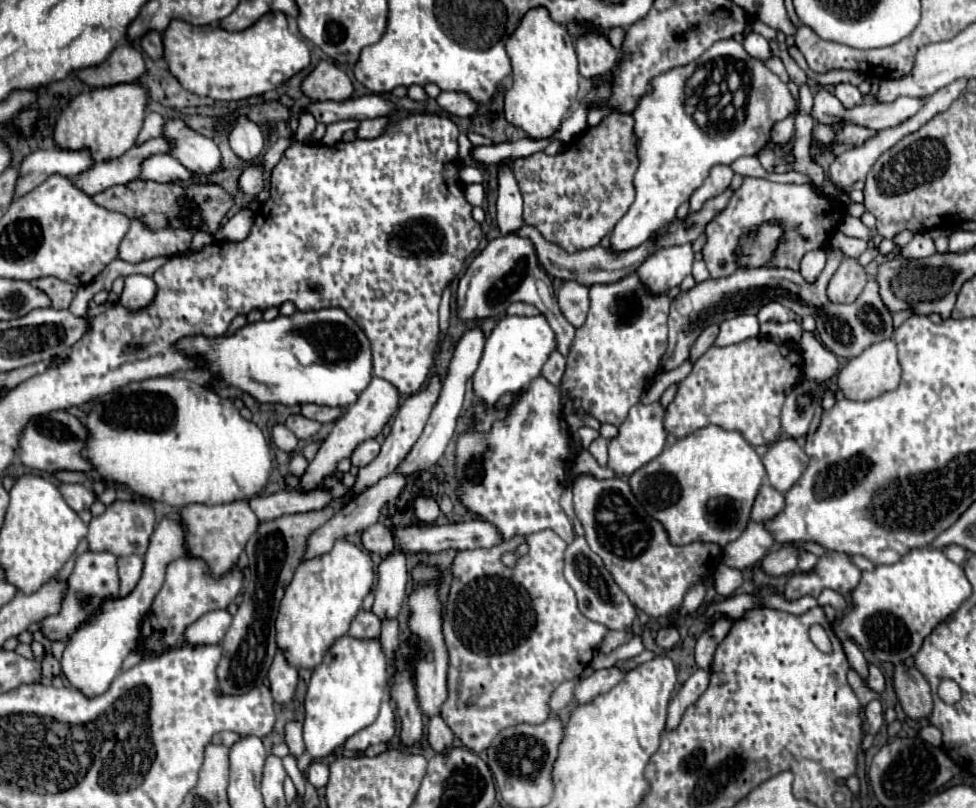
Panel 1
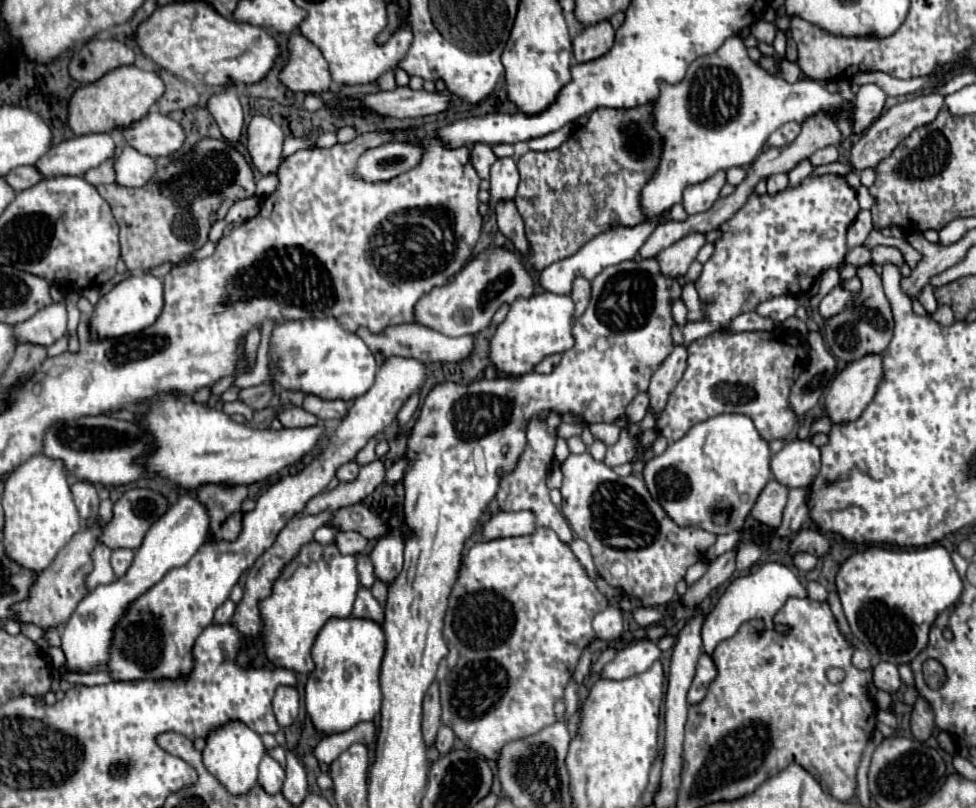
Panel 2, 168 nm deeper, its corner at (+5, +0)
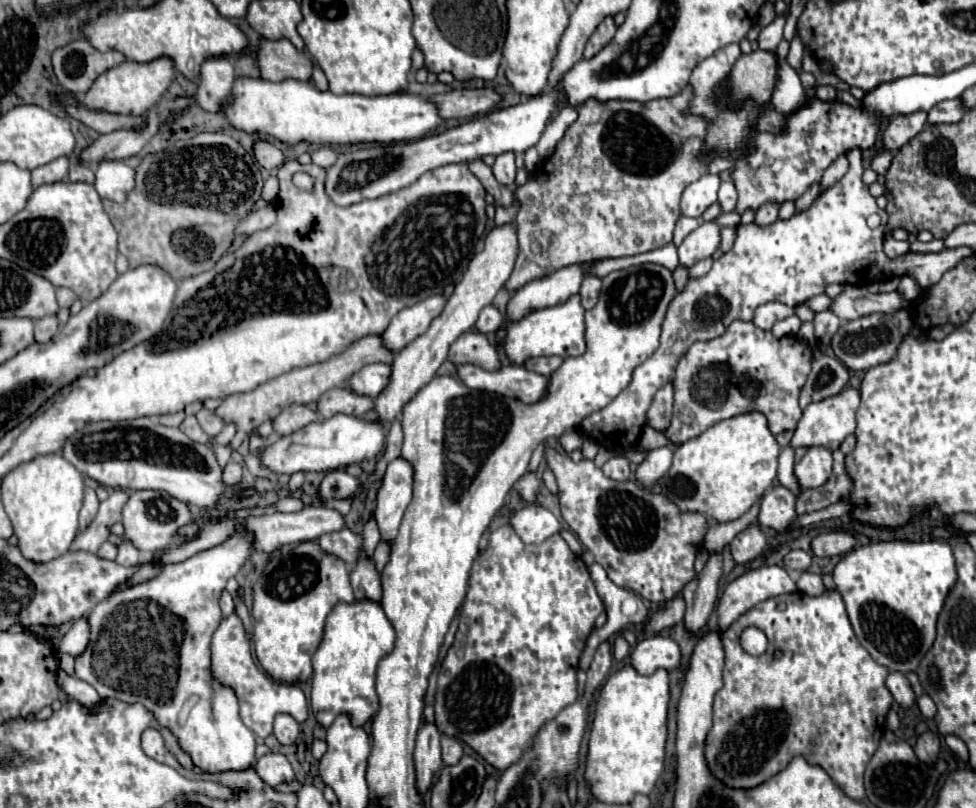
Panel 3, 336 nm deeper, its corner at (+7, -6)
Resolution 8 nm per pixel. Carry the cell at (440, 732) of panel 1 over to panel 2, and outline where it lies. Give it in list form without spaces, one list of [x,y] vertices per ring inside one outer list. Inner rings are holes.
[[[442,726],[442,728],[438,730],[438,736],[436,736],[436,744],[434,744],[434,746],[438,748],[438,752],[440,752],[442,756],[446,756],[446,754],[452,750],[452,746],[454,746],[454,732],[452,732],[452,728]]]

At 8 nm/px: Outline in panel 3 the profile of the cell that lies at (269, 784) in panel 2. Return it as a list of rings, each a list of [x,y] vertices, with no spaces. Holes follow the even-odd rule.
[[[266,754],[258,760],[256,764],[256,774],[268,784],[268,786],[278,786],[282,782],[294,780],[294,770],[290,762],[286,760],[284,754]]]

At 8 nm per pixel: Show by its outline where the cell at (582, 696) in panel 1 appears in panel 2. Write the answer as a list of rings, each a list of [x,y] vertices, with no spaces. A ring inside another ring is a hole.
[[[650,640],[636,642],[634,646],[620,650],[616,658],[604,666],[602,678],[622,680],[622,678],[630,678],[634,674],[646,672],[652,666],[652,662],[660,660],[660,656],[662,656],[662,650],[658,648],[658,644]]]

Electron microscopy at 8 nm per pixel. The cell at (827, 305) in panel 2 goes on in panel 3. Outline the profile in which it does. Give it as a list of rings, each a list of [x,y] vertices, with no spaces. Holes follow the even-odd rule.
[[[824,310],[824,312],[818,312],[814,316],[816,338],[822,346],[830,344],[830,338],[838,330],[838,326],[840,326],[840,318],[836,318],[836,314],[832,314],[832,310]]]

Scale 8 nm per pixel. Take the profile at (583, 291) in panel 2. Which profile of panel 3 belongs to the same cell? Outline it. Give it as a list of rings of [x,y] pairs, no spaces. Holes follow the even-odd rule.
[[[596,276],[584,278],[584,282],[580,286],[580,298],[582,298],[584,310],[590,310],[596,304],[598,294],[600,294],[600,286],[602,286],[602,280],[600,278],[596,278]]]

